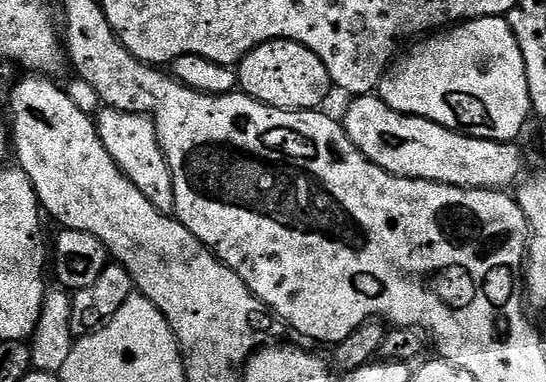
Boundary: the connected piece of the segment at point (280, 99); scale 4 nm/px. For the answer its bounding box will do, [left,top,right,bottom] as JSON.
[237,40,333,112]

